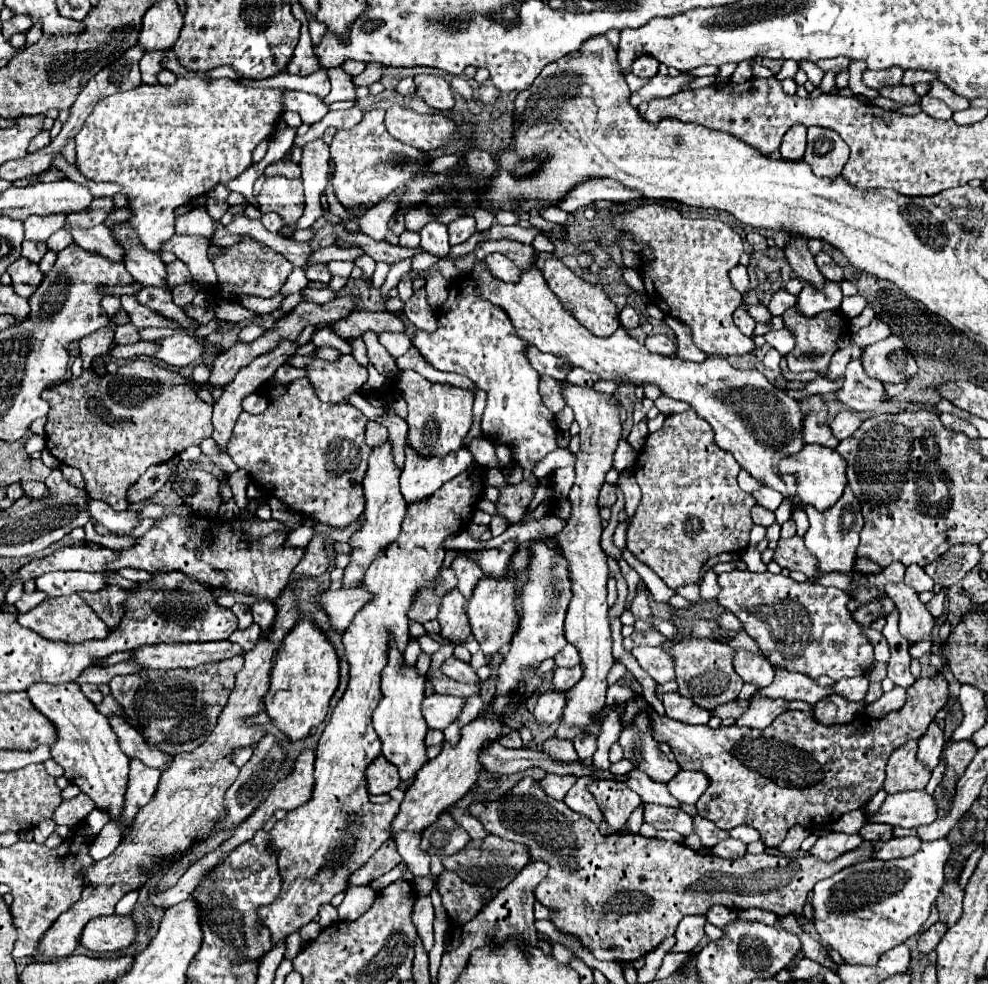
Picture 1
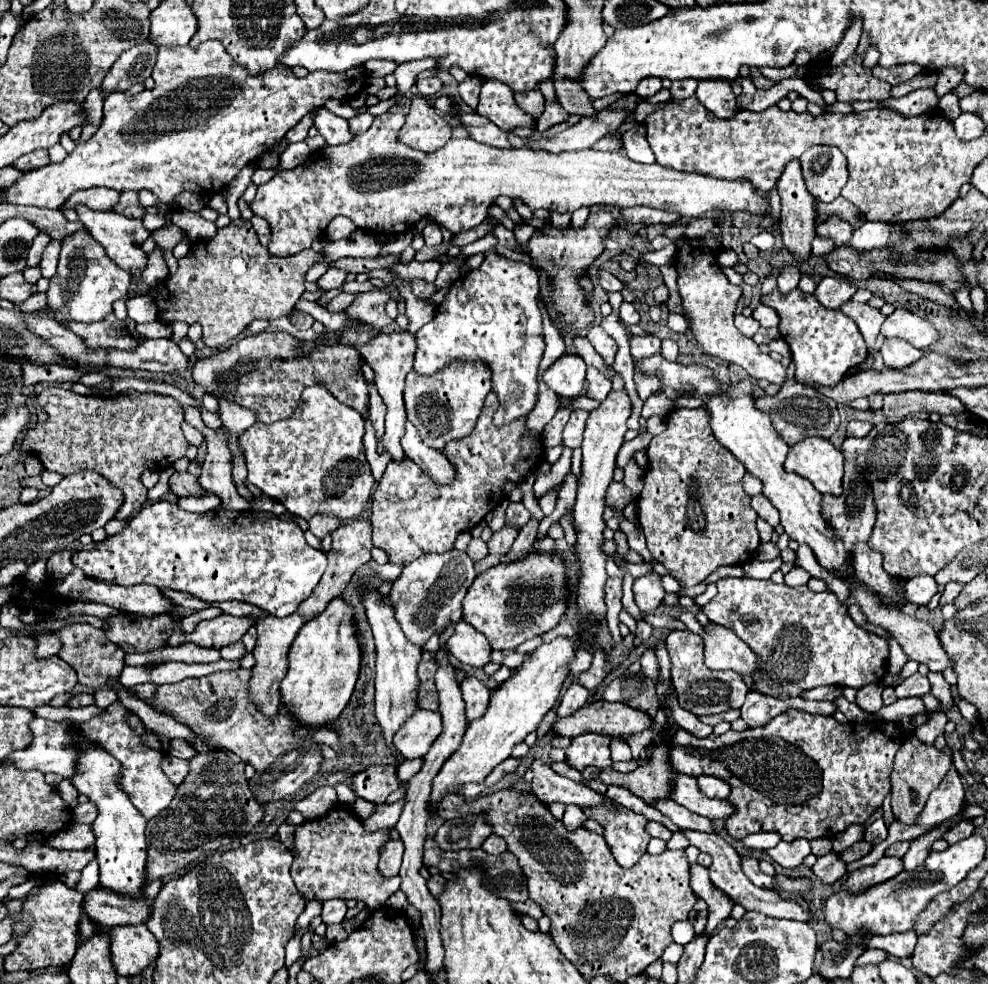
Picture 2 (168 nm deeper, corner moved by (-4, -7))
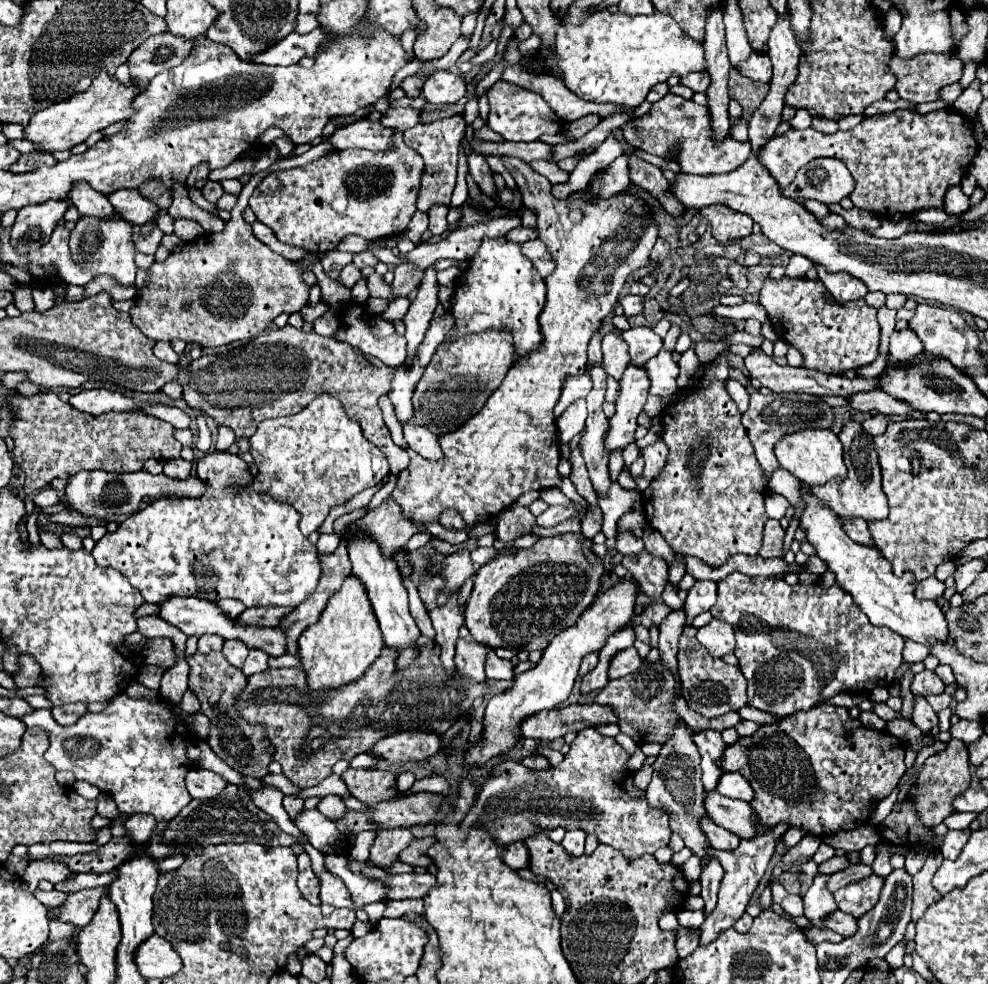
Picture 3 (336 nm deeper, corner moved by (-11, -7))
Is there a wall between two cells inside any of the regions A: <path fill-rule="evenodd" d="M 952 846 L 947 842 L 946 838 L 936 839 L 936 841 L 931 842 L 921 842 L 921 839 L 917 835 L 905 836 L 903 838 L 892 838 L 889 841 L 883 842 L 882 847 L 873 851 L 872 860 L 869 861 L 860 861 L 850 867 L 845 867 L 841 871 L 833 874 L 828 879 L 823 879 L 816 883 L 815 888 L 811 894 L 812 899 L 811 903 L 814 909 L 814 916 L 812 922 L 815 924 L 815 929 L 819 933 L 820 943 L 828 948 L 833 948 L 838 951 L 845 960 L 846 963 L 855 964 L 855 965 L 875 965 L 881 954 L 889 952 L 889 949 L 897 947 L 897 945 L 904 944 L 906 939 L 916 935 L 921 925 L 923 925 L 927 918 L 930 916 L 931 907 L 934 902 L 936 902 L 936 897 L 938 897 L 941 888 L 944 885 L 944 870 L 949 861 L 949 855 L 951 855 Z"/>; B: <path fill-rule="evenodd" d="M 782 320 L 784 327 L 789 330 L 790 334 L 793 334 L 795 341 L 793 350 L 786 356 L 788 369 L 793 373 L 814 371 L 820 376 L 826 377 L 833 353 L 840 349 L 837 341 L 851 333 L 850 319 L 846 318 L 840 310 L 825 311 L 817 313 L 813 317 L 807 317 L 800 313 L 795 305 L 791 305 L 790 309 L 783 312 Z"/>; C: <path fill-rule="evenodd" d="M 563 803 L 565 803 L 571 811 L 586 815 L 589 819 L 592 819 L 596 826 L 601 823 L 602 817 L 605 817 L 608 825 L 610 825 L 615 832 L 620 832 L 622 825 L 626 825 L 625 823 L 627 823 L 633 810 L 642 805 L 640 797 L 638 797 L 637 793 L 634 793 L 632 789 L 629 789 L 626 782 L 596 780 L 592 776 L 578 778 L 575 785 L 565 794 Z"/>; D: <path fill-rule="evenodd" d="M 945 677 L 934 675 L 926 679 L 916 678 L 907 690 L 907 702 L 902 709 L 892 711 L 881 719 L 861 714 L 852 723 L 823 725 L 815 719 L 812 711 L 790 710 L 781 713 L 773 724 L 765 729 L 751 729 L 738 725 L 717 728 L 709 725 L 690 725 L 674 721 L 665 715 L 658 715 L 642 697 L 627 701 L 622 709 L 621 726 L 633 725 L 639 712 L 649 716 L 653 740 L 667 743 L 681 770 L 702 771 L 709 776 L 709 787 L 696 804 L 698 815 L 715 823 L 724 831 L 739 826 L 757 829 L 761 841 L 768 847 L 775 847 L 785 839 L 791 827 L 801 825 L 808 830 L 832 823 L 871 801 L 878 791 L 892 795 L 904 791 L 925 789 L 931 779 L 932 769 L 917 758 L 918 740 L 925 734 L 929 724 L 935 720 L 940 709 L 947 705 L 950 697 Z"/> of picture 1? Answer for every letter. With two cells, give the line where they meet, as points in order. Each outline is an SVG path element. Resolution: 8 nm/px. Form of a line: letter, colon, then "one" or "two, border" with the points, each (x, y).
A: two, border (922, 842), (920, 847), (909, 856), (889, 860), (872, 860)
B: one
C: two, border (595, 779), (586, 789), (593, 797), (602, 816)
D: two, border (917, 740), (909, 739), (903, 744), (898, 745), (889, 754), (885, 765), (883, 789)

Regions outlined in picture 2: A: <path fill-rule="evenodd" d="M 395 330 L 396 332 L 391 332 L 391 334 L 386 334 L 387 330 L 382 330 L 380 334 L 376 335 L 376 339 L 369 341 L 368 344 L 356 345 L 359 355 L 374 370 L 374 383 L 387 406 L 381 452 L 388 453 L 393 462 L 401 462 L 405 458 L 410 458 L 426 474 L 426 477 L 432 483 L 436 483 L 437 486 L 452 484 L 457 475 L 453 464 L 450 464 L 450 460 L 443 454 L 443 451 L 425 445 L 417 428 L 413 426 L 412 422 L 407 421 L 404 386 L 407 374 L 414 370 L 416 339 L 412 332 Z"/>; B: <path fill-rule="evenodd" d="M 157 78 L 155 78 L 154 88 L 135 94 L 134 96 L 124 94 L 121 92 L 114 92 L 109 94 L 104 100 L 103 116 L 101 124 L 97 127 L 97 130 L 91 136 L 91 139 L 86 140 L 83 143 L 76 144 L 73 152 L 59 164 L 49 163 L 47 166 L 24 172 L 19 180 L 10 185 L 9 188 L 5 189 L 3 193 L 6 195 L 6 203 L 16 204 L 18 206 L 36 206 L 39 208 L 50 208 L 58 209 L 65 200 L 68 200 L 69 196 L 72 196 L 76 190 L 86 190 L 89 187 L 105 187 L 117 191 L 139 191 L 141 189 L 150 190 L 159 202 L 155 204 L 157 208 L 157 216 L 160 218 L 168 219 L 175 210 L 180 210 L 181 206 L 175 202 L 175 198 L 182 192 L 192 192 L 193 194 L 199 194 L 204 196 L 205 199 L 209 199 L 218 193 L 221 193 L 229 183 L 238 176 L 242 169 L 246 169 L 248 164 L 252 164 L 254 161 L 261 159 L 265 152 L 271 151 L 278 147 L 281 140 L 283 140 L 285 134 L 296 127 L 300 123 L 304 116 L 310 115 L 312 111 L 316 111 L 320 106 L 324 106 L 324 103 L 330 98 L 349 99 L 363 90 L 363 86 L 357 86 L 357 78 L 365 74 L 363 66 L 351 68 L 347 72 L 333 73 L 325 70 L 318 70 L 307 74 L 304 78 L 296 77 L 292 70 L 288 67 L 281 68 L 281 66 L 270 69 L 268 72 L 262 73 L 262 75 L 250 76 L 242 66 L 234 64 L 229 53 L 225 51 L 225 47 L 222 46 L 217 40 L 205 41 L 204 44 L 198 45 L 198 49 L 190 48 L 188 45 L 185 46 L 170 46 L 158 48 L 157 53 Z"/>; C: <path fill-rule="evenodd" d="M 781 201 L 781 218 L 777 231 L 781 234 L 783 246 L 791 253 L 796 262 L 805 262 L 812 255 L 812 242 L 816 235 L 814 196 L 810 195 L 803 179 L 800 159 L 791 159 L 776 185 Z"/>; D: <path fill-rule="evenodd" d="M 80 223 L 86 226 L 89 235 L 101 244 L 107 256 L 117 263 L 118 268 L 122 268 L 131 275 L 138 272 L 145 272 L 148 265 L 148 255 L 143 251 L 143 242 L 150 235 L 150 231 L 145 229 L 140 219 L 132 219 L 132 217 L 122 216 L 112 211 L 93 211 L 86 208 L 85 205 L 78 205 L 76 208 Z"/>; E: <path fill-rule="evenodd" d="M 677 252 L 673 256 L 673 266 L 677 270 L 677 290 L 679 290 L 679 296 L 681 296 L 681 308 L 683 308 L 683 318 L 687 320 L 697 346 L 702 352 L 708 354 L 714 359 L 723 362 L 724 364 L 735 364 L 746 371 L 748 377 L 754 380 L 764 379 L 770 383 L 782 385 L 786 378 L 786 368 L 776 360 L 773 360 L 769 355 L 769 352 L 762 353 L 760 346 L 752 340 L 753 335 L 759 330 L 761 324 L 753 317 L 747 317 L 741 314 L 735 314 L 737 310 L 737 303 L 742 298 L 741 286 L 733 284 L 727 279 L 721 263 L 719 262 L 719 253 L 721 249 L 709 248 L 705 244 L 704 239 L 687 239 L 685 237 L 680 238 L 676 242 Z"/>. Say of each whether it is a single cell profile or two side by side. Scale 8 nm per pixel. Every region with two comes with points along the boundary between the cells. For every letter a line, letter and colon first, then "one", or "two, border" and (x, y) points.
A: two, border (406, 420), (404, 432), (400, 437), (400, 446), (406, 457)
B: one
C: one
D: one
E: two, border (735, 314), (733, 316), (734, 325), (751, 338)

